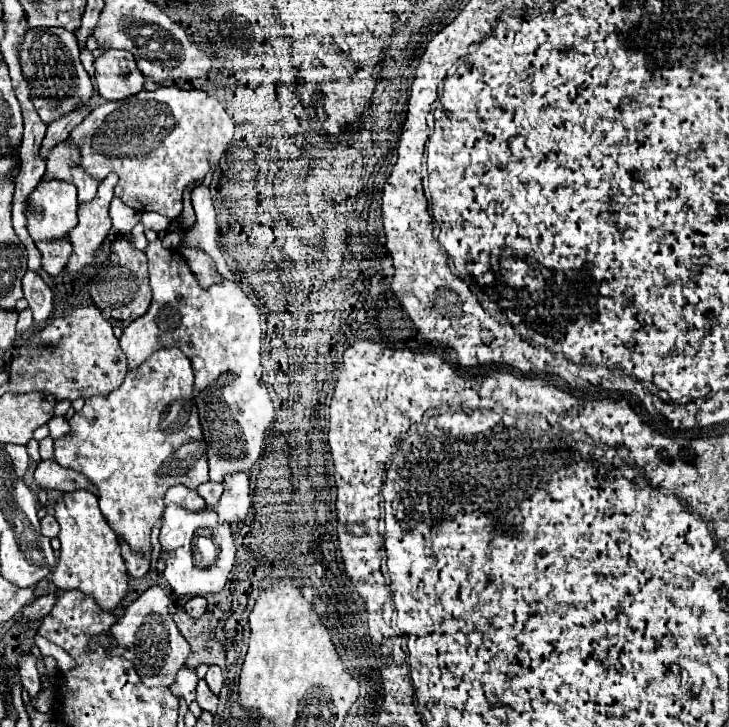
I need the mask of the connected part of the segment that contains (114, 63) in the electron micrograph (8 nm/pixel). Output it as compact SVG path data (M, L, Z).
M106 50L94 60L96 86L104 100L124 100L144 86L144 74L126 50Z

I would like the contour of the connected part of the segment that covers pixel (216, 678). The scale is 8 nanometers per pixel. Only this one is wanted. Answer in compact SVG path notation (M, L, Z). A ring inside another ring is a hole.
M212 664L212 666L208 668L208 672L206 672L206 678L204 678L204 680L208 682L210 690L212 690L214 694L218 694L218 692L220 692L220 688L222 688L222 682L224 682L224 676L222 676L220 666Z

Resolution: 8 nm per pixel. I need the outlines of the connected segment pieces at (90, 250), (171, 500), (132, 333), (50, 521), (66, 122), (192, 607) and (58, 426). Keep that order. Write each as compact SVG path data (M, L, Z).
M116 174L106 176L98 186L96 198L86 204L80 204L80 208L78 208L78 226L74 230L70 230L70 234L68 234L68 240L74 246L74 252L66 266L70 276L78 276L88 266L92 266L92 262L96 260L98 248L104 244L104 240L112 228L110 216L108 216L108 206L114 196L112 190L116 186L116 180L118 180Z
M174 486L166 492L164 496L166 504L178 504L186 510L204 510L206 502L202 500L202 496L196 490L190 490L186 486Z
M160 240L148 244L146 256L154 298L148 312L130 322L120 336L128 370L136 370L144 362L144 356L160 348L178 346L194 368L194 402L208 450L210 480L222 483L226 474L248 474L260 456L260 450L254 448L254 444L260 444L260 428L274 420L274 400L258 376L262 366L262 330L258 326L256 306L238 282L228 278L222 278L210 290L202 290L182 254L164 248Z
M46 514L42 520L40 520L40 526L42 526L42 534L44 536L48 536L48 538L54 538L54 536L58 536L58 522L56 522L56 518L54 516L50 516L50 514Z
M82 106L80 110L76 108L76 110L74 110L74 112L70 112L68 116L64 116L64 118L60 118L60 120L56 120L56 122L48 124L46 138L42 140L40 158L44 158L44 160L46 160L46 154L52 150L52 146L54 146L54 144L58 144L58 142L64 142L64 138L68 138L70 130L72 130L74 126L78 126L90 110L92 110L92 106Z
M200 596L190 598L184 608L186 608L186 612L188 612L192 618L200 618L200 616L206 612L206 600L200 598Z
M52 418L52 422L48 424L48 428L50 428L50 436L54 440L68 434L68 422L66 422L66 418Z

